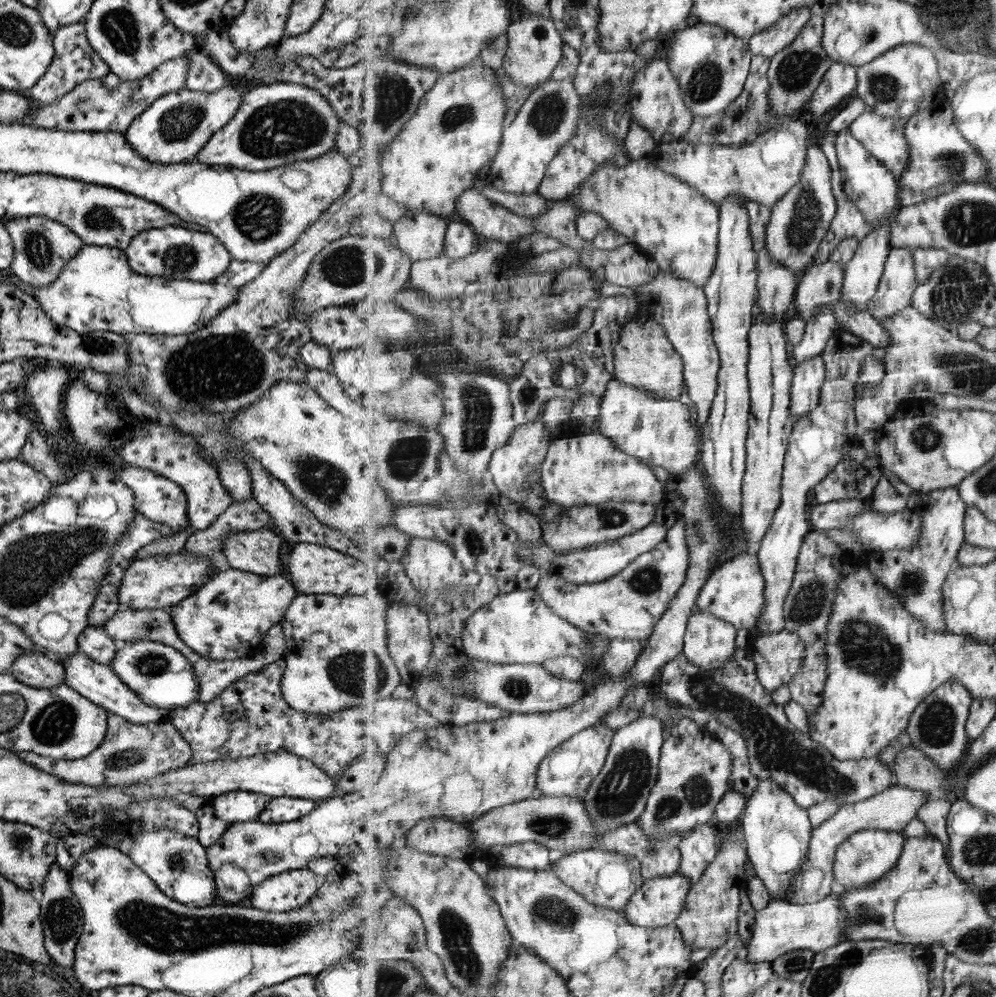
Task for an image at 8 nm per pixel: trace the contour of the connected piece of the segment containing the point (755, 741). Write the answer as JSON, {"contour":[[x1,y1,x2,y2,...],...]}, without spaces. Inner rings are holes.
{"contour":[[749,647,738,648,723,668,702,670,691,665,682,652,662,668,660,690,677,706,715,714,723,724,738,730,746,740,752,773,760,780,774,780,790,792,803,808,832,800,848,805,871,798,897,784,896,773,884,760,837,760,828,748,805,735,789,722,783,705,776,704,757,674,757,664]]}

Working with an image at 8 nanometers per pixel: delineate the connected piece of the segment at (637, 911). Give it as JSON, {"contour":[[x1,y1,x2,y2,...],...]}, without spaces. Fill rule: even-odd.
{"contour":[[681,872,665,878,644,879,643,887,623,912,633,926,669,926,679,919,691,890,691,879]]}

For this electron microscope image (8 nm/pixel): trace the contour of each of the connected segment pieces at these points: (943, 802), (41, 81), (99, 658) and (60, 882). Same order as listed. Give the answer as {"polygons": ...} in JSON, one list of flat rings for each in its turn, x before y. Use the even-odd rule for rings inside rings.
{"polygons":[[[941,796,932,797,920,808,917,818,925,824,928,832,937,835,944,842,947,860,951,858,951,854,950,838,946,825,952,803,953,801]],[[83,21,74,22,55,31,52,59,48,62,45,72,32,84,29,96,43,104,51,104,81,81,100,78,107,73,109,73,108,64,105,64,93,51,93,47,89,47,89,43,87,43]],[[103,626,85,627,79,633,76,643,78,650,85,654,89,660,103,664,103,666,110,666,118,647]],[[57,862,53,863,53,866,51,866,51,869,49,869,45,876,45,881,41,888,43,894,41,894,38,907,41,929,43,929,45,952,57,965,67,966,71,971,74,957,73,947,77,940,79,940,78,937,81,934,81,928,83,928,83,917,81,907,79,907,77,900,75,900,75,896,71,894,68,872,59,868]]]}

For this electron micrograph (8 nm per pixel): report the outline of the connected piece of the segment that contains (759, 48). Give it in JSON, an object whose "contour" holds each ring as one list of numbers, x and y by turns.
{"contour":[[796,8,759,35,747,41,754,55,772,58,795,42,803,27,813,18,808,8]]}

